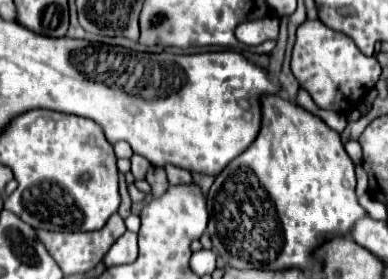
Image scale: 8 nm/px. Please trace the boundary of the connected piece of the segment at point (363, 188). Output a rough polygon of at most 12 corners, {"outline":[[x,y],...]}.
{"outline":[[361,164],[356,165],[356,194],[367,194],[367,174]]}

